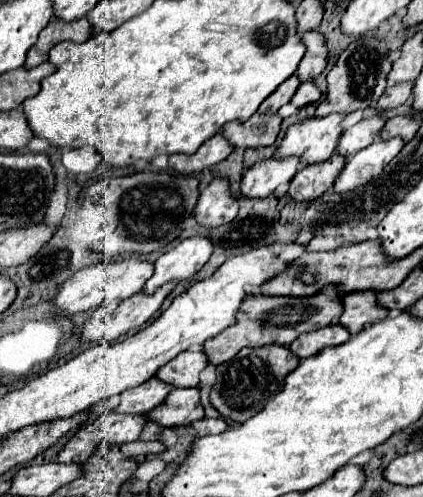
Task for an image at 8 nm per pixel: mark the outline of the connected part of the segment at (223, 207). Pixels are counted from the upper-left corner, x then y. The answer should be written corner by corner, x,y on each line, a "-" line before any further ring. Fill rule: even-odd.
213,179
201,191
193,219
205,229
215,229
219,225
231,223
231,219
237,215
237,207
237,199
231,197
227,181

